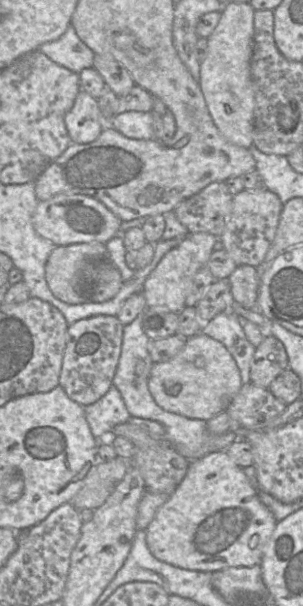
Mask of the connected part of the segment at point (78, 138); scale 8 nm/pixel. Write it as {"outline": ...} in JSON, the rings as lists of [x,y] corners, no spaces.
{"outline":[[[82,89],[64,121],[71,142],[77,144],[93,142],[106,126],[97,99]]]}

